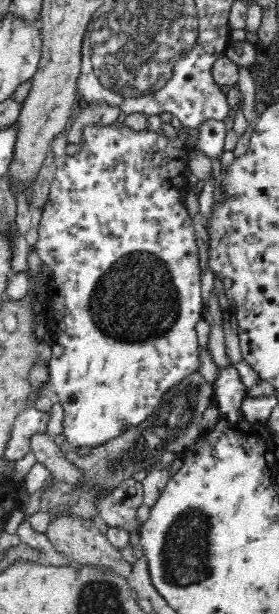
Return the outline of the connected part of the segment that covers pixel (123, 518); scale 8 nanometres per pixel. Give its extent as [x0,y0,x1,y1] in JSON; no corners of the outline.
[97,478,143,535]

